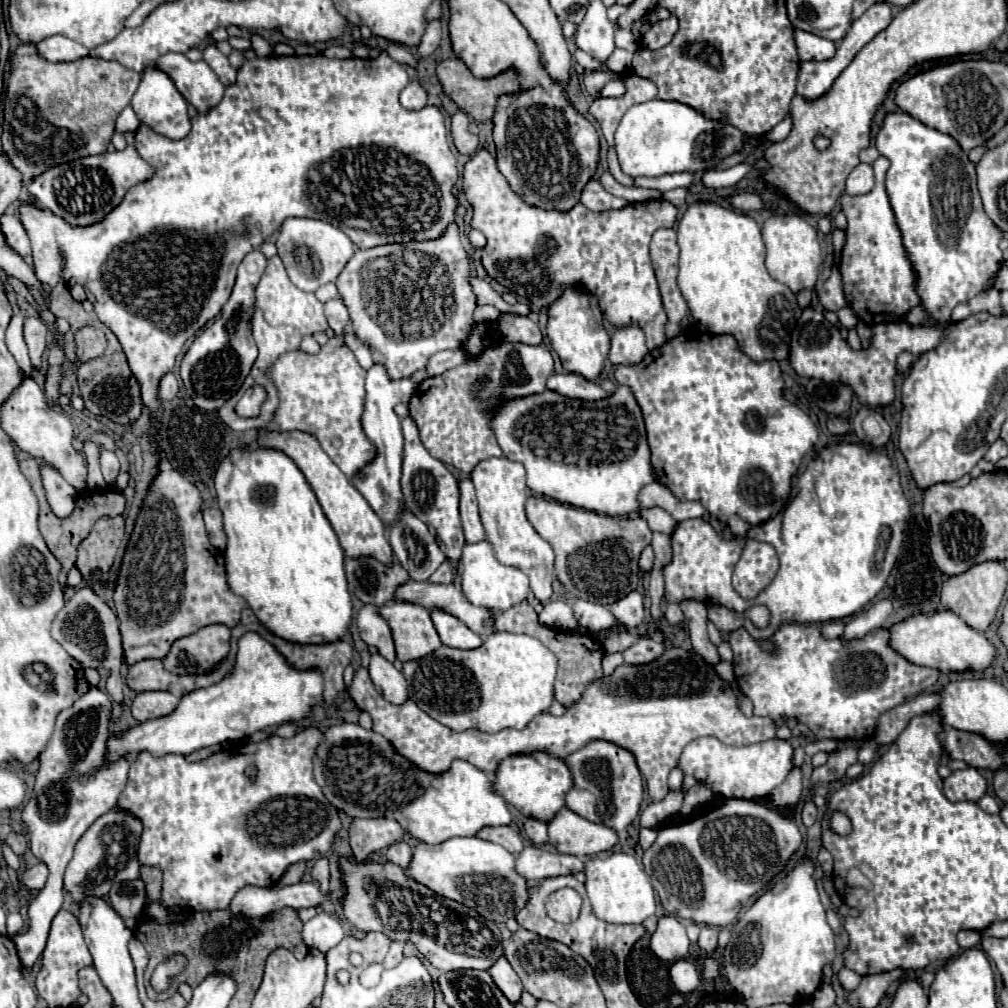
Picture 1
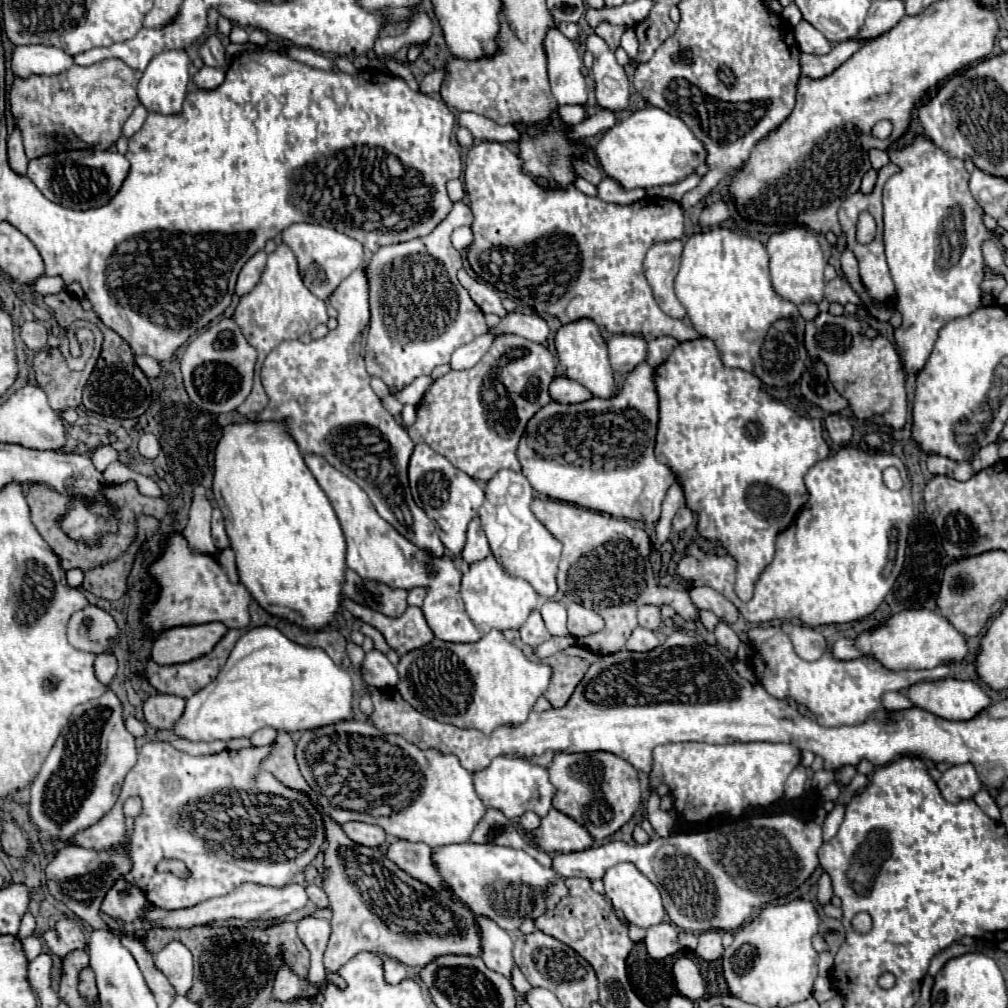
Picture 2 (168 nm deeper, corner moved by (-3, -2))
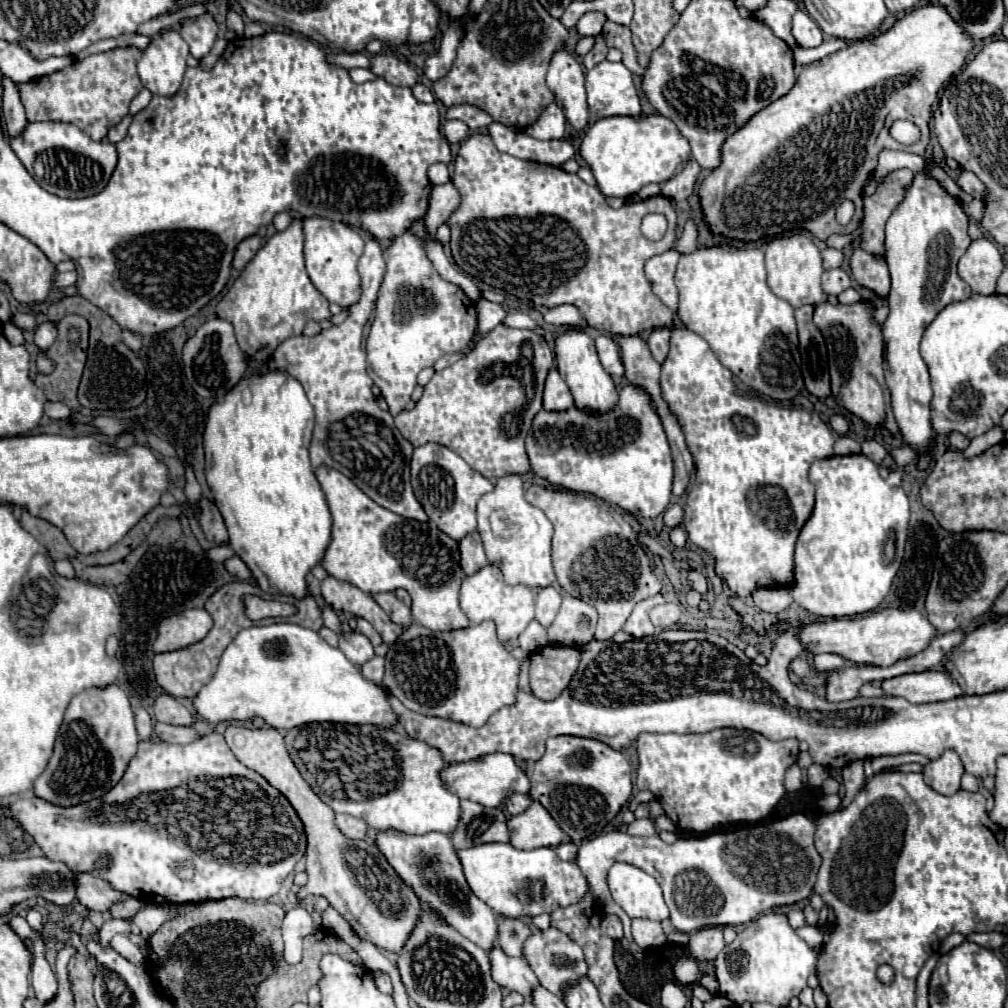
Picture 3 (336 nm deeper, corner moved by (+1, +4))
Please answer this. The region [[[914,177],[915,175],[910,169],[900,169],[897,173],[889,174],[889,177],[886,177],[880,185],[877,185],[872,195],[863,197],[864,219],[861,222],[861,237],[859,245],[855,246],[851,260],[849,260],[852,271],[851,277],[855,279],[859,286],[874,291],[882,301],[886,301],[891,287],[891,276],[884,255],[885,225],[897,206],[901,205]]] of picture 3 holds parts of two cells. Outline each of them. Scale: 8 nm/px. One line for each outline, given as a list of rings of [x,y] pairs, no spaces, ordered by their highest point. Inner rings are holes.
[[[900,169],[897,173],[889,174],[885,180],[877,185],[872,195],[863,197],[863,214],[862,231],[859,240],[859,246],[871,254],[884,255],[885,243],[885,225],[890,215],[901,205],[904,200],[908,187],[912,184],[915,175],[910,169]]]
[[[859,245],[853,250],[850,268],[851,277],[859,286],[864,286],[874,291],[882,301],[886,301],[891,287],[891,276],[885,255],[871,254]]]

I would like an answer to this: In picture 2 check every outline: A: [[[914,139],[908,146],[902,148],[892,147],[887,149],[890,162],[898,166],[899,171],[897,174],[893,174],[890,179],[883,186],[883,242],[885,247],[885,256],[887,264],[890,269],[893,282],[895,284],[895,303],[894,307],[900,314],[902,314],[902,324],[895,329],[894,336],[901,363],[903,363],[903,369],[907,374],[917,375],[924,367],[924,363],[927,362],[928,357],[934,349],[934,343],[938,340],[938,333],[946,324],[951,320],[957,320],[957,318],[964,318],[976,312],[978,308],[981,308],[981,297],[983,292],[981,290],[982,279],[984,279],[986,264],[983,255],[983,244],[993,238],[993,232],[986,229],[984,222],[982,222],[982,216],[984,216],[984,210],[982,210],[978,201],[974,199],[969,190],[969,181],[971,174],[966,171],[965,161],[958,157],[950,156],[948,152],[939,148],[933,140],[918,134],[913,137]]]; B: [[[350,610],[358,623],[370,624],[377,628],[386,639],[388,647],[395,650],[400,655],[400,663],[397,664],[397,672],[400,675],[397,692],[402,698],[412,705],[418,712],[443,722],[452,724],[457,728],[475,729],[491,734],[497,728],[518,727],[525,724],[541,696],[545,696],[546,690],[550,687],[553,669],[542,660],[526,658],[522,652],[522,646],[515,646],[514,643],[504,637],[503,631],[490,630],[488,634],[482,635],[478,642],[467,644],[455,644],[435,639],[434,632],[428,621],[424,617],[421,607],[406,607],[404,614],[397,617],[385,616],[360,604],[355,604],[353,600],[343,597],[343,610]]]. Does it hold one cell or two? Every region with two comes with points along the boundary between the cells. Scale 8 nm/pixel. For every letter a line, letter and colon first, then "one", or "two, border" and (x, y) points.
A: one
B: two, border (435, 639), (412, 651), (408, 651), (401, 657)

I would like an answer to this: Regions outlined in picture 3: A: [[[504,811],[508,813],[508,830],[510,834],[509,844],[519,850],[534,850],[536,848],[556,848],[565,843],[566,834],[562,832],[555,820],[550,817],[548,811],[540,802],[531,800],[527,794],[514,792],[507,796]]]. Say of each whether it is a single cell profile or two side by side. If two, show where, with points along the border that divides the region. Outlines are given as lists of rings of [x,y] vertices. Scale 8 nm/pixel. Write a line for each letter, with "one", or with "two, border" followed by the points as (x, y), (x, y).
A: two, border (532, 800), (520, 813), (508, 815)

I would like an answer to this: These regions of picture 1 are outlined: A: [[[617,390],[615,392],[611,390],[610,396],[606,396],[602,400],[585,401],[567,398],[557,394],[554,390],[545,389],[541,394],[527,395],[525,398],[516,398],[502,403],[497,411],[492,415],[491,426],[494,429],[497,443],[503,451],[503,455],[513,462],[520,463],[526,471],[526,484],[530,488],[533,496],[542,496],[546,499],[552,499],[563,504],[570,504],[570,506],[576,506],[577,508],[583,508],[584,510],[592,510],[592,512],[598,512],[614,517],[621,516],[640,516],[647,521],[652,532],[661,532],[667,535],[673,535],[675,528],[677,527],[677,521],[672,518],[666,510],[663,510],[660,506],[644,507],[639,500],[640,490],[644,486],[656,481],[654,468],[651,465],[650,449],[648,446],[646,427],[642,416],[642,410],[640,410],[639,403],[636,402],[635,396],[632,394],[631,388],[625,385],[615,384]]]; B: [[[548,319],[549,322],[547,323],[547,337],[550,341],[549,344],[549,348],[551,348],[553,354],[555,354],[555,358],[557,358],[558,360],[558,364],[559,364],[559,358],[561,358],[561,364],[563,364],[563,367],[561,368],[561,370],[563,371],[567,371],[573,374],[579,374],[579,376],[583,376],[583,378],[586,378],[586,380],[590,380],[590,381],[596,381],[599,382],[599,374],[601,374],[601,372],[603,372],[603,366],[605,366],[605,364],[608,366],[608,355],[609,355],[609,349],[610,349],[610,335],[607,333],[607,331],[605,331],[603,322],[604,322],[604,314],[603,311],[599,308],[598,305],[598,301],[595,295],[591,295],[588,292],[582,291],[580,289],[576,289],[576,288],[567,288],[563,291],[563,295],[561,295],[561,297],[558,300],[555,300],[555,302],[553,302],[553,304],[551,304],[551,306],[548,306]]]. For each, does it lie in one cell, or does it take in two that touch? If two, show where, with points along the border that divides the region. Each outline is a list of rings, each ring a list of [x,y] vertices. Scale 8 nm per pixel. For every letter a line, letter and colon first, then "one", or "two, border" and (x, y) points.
A: one
B: one

